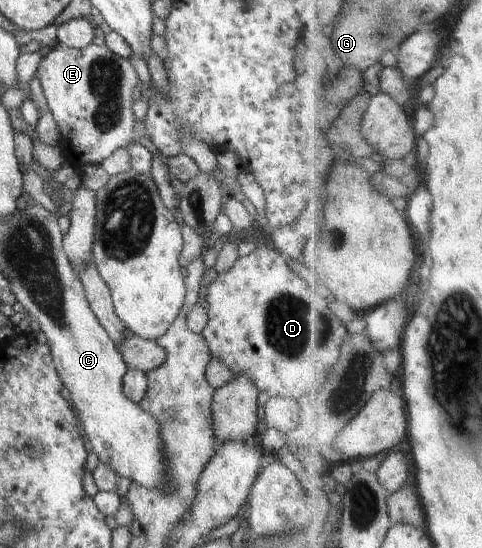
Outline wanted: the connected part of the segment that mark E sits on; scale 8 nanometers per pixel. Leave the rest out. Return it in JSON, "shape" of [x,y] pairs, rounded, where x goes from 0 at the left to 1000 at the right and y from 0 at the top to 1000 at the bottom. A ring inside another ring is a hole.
{"shape":[[[124,78],[85,108],[75,135],[122,232],[122,270],[162,316],[170,318],[180,299],[207,299],[247,268],[284,255],[272,195],[276,164],[290,146],[268,108],[195,78],[174,89]]]}

